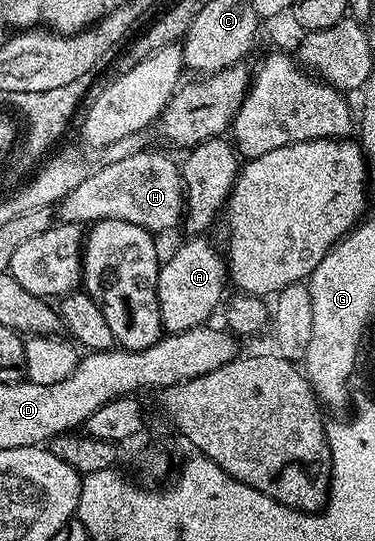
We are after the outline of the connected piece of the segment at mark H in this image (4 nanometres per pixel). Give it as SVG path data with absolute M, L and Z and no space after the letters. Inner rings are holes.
M154 149L144 150L134 157L125 158L124 161L112 161L112 165L104 165L99 171L84 177L84 181L80 181L80 185L76 185L72 193L63 197L57 204L56 215L64 223L89 225L97 223L99 219L115 219L140 225L151 233L170 231L184 219L184 188L179 164L174 164L166 155L157 155Z

